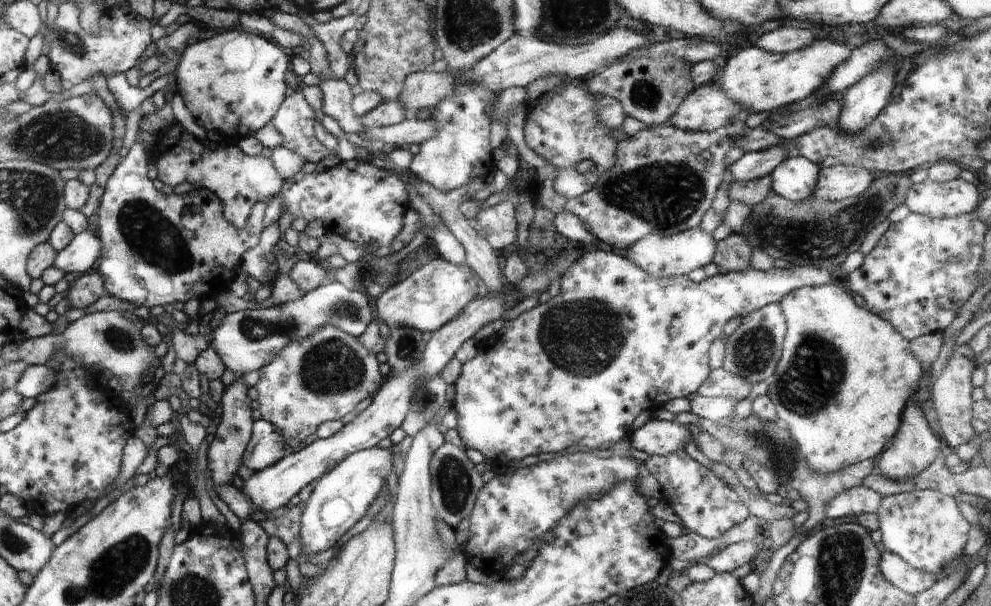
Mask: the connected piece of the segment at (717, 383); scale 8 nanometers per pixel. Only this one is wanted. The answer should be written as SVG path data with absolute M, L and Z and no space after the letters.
M721 367L712 370L708 378L700 384L700 388L698 388L692 396L688 396L688 400L691 401L692 398L696 398L696 396L726 396L726 398L743 401L748 399L748 396L750 396L752 392L752 386L754 385L750 380L740 378L740 376L732 374L732 372L726 372L726 370Z

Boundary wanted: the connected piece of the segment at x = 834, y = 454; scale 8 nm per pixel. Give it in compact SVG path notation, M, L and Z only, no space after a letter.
M837 281L821 286L806 286L798 288L790 294L786 294L779 303L786 320L786 335L783 341L783 352L777 370L770 378L770 384L766 396L774 404L777 419L788 428L790 436L798 444L798 450L802 452L806 463L814 472L818 474L830 474L836 470L842 470L850 464L861 462L862 460L876 460L877 457L886 449L894 434L900 428L900 416L906 406L906 402L913 400L914 394L920 389L920 381L923 376L924 364L920 363L910 348L910 340L904 338L888 320L874 315L865 308L860 308L853 300L853 296L844 291L844 283Z

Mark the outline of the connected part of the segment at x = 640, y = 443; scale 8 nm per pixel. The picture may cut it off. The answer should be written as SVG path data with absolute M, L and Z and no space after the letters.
M652 418L631 435L634 449L646 454L668 456L685 447L691 436L684 425Z

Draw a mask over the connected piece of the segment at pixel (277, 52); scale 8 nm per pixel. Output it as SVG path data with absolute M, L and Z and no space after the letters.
M237 27L233 29L220 30L212 38L207 38L206 40L198 40L198 42L186 46L186 50L182 52L182 57L179 60L177 69L175 70L176 75L176 92L178 96L182 98L186 110L192 114L194 122L198 126L202 126L207 132L216 132L216 134L221 135L225 138L225 141L235 141L239 139L248 138L255 135L261 128L268 125L270 120L274 117L274 114L278 111L280 104L286 99L286 71L290 69L290 59L291 55L282 50L278 45L276 45L269 38L264 38L252 32L247 31L245 28Z

